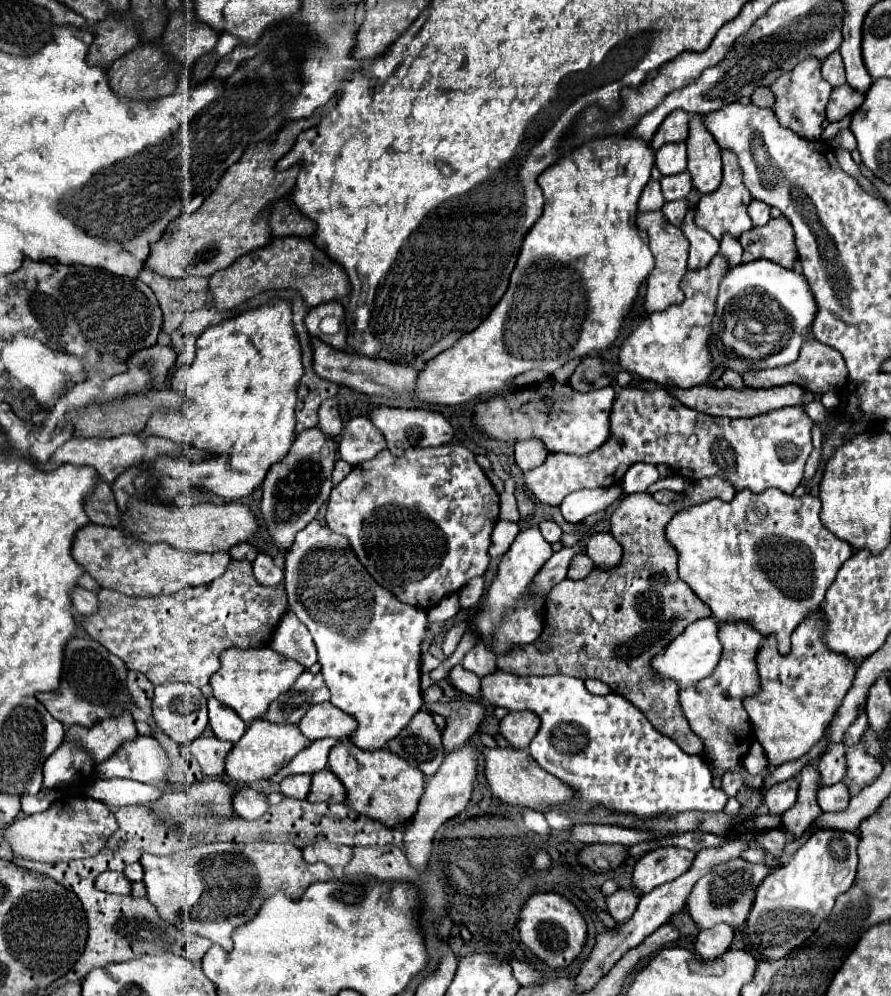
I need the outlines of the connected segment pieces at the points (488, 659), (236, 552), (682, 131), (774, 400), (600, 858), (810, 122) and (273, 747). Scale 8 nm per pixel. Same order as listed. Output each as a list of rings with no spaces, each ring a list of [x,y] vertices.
[[[476,643],[464,657],[462,665],[464,669],[474,671],[478,677],[486,677],[488,673],[496,671],[496,657],[492,657],[494,653],[490,653],[490,649],[484,643]]]
[[[240,543],[240,545],[234,545],[230,551],[230,557],[232,559],[246,559],[246,561],[254,561],[258,551],[250,545],[250,543]]]
[[[672,111],[664,123],[658,127],[656,135],[652,137],[652,149],[658,151],[666,143],[676,143],[676,141],[686,141],[688,137],[688,121],[690,115],[686,111]]]
[[[698,385],[692,389],[680,389],[680,387],[664,387],[672,397],[680,399],[686,407],[696,409],[700,413],[708,413],[708,415],[722,415],[722,417],[754,417],[754,415],[762,415],[774,409],[782,409],[788,405],[802,405],[802,397],[806,393],[804,387],[800,385],[782,385],[782,387],[772,387],[772,389],[716,389],[710,385]]]
[[[586,845],[580,851],[580,863],[592,871],[618,869],[628,859],[628,847],[624,845]]]
[[[806,57],[792,71],[782,73],[770,85],[770,91],[776,97],[772,111],[776,113],[780,125],[784,125],[786,129],[792,129],[798,137],[804,137],[808,141],[818,141],[822,137],[822,131],[824,131],[822,123],[826,119],[826,103],[832,91],[832,85],[828,85],[828,81],[824,81],[824,77],[820,75],[820,65],[822,65],[820,59]]]
[[[256,719],[248,731],[244,733],[244,737],[234,743],[232,751],[226,757],[226,775],[238,783],[256,783],[262,779],[270,779],[272,775],[276,775],[284,765],[288,765],[292,761],[292,757],[302,751],[304,747],[308,747],[310,741],[300,733],[300,729],[296,725],[272,725],[264,719]]]

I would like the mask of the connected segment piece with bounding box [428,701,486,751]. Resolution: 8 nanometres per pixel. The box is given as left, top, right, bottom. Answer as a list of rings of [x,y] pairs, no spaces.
[[[450,701],[450,703],[434,703],[428,707],[430,711],[436,711],[444,715],[446,727],[444,727],[444,747],[446,751],[452,751],[466,743],[480,727],[482,719],[486,717],[486,705],[482,701]]]

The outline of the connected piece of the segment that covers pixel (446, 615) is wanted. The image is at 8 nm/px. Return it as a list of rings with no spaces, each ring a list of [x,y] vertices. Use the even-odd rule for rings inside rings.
[[[448,595],[448,597],[444,597],[436,607],[432,607],[432,609],[428,611],[428,621],[430,621],[430,623],[444,623],[444,621],[452,619],[458,611],[460,611],[458,595]]]

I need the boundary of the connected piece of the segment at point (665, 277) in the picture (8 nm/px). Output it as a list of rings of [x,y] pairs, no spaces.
[[[652,211],[652,213],[640,213],[638,215],[638,227],[648,233],[650,239],[650,249],[654,253],[654,269],[648,275],[648,287],[646,287],[646,311],[664,311],[666,307],[684,301],[684,293],[680,291],[680,281],[686,273],[686,261],[688,261],[688,239],[684,237],[680,227],[674,227],[662,211]]]

